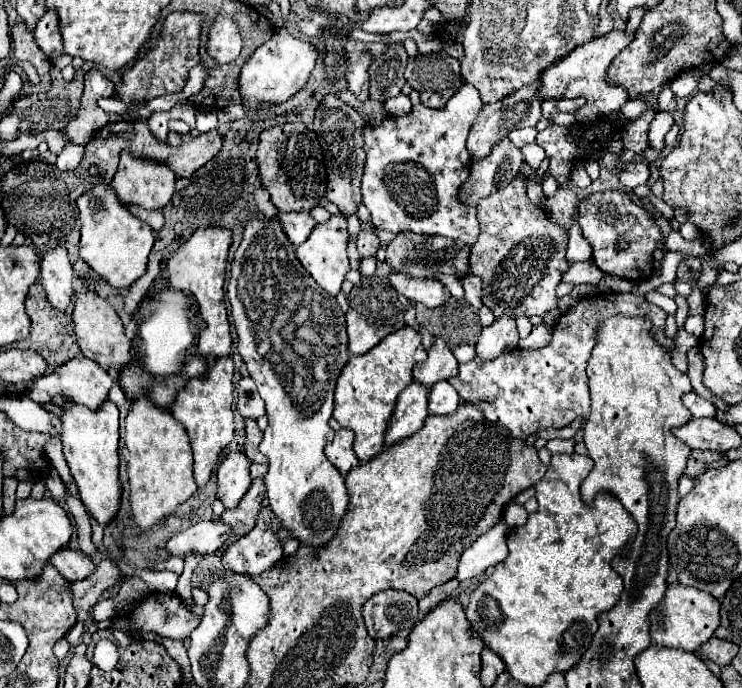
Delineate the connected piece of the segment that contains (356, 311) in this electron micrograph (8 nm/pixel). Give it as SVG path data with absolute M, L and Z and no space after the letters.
M380 262L380 268L374 276L362 278L348 294L348 312L346 312L346 326L348 326L348 350L350 354L362 354L374 348L382 338L388 334L404 328L404 306L398 300L398 292L390 286L388 268Z

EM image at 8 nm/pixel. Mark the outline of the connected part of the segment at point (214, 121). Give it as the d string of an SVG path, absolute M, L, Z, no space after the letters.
M213 109L197 110L196 129L199 132L207 132L218 128L218 119Z

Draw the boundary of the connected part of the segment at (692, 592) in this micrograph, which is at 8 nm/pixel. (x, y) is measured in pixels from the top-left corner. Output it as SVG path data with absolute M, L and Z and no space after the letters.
M668 586L664 602L650 612L650 622L650 634L658 646L696 652L706 640L712 638L714 630L720 626L720 602L710 594L690 586Z

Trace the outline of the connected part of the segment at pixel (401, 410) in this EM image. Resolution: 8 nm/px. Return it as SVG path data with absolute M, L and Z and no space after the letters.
M412 382L398 396L394 414L386 428L384 446L394 446L404 438L412 436L414 432L418 432L424 426L426 416L428 416L428 390Z

